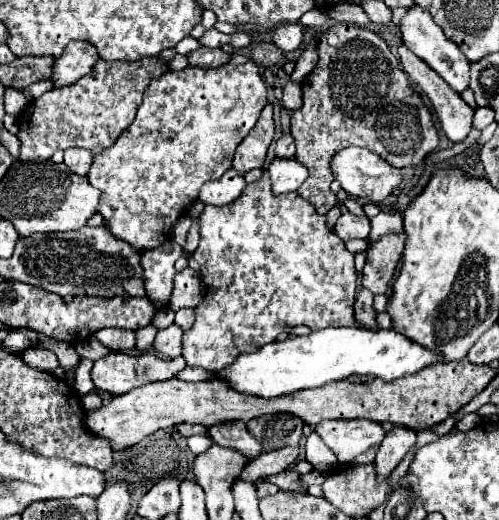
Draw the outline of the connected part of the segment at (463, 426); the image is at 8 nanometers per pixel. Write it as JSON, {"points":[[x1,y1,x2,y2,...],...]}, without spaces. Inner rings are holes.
{"points":[[469,413,457,422,455,427,460,432,466,432,479,426,481,422,481,418,476,413]]}

